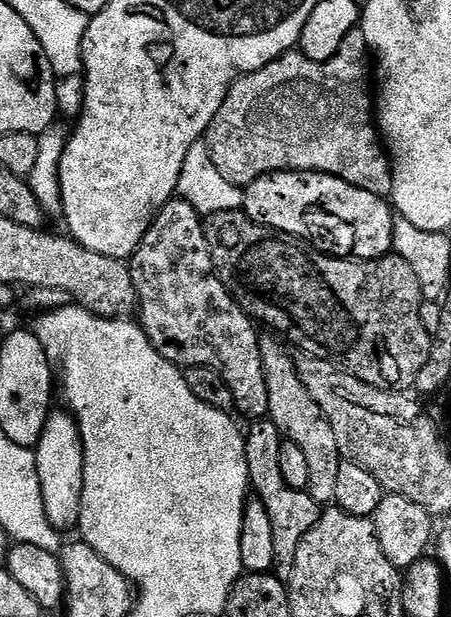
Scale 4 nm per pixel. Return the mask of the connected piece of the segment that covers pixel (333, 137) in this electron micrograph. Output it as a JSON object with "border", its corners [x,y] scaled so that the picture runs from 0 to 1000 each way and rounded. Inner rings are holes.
{"border":[[[794,44],[785,50],[776,50],[776,57],[767,57],[767,63],[758,63],[758,76],[749,76],[745,88],[727,99],[690,99],[678,96],[674,88],[663,83],[641,83],[627,86],[616,96],[590,102],[590,109],[581,109],[561,118],[543,118],[510,141],[492,173],[483,173],[483,186],[475,186],[457,217],[461,243],[475,258],[475,271],[483,271],[483,277],[503,293],[534,303],[552,300],[563,290],[572,290],[592,280],[623,280],[636,274],[650,274],[652,277],[692,277],[696,280],[741,284],[785,303],[803,303],[803,310],[829,310],[829,316],[854,323],[867,321],[869,271],[836,204],[829,201],[829,157],[820,149],[820,138],[816,144],[816,125],[820,131],[816,99],[820,105],[816,66],[807,60],[805,45]]]}

